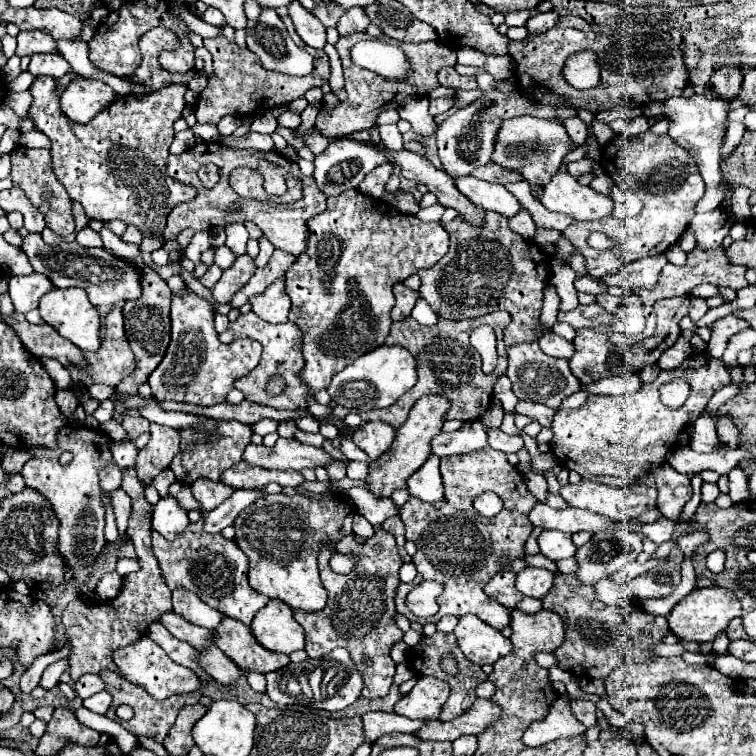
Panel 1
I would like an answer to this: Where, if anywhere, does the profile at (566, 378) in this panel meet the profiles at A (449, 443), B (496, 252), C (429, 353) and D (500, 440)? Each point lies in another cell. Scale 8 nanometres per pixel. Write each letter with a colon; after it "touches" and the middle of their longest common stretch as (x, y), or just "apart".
A: apart
B: touches (522, 341)
C: touches (506, 360)
D: apart

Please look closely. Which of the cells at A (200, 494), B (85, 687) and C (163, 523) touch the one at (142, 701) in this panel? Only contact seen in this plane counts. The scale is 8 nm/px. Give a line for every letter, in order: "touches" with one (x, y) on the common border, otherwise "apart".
A: apart
B: touches (103, 681)
C: apart

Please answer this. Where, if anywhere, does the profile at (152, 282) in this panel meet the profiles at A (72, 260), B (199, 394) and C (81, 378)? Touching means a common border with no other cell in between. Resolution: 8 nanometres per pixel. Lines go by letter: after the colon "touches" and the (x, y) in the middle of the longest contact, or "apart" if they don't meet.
A: touches (142, 284)
B: touches (169, 340)
C: touches (131, 349)

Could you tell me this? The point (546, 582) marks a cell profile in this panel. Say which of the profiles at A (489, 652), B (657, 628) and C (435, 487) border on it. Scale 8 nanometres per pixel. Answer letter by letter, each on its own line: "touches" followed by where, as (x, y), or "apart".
A: apart
B: touches (551, 586)
C: apart

